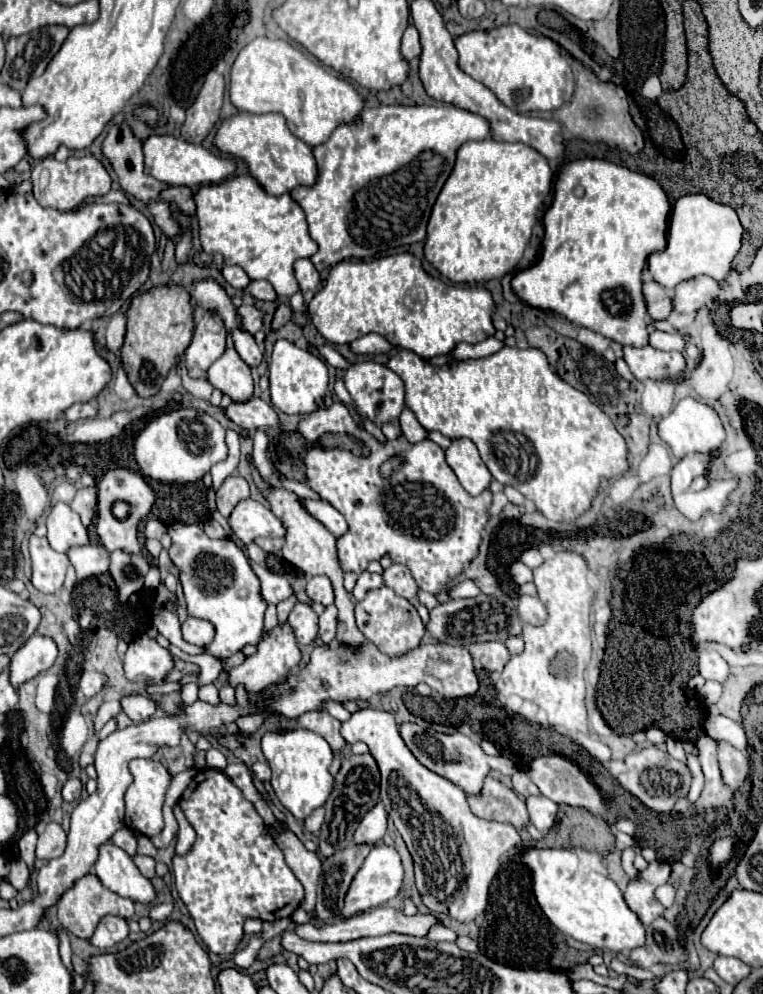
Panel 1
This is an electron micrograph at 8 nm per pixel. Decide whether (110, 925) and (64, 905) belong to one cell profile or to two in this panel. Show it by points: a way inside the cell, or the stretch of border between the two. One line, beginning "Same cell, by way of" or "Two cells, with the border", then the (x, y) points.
Two cells, with the border (89, 938), (93, 937), (103, 916), (115, 915), (128, 921)

